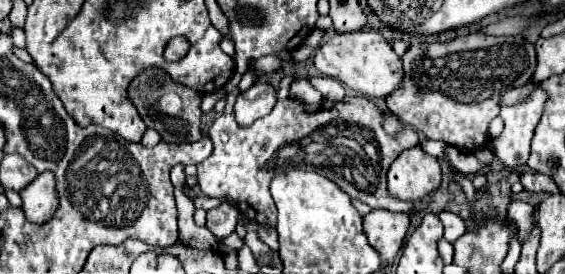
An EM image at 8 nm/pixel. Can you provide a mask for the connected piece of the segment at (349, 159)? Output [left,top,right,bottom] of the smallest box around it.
[197,97,419,227]

